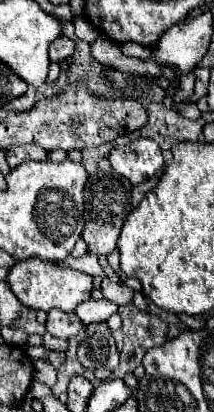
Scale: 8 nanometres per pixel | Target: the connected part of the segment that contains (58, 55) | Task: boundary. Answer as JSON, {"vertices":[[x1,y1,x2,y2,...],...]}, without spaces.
{"vertices":[[61,36,57,38,51,46,49,46,49,58,53,62,61,62,61,60,67,60,71,54,75,52,75,42,67,36]]}

